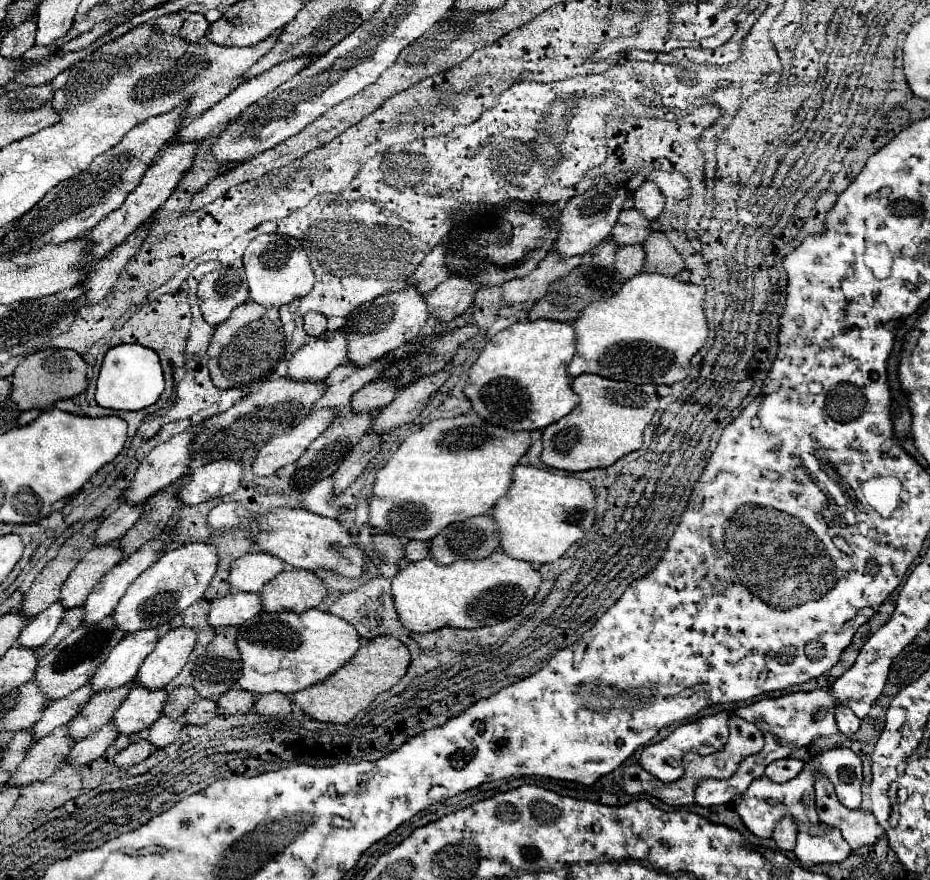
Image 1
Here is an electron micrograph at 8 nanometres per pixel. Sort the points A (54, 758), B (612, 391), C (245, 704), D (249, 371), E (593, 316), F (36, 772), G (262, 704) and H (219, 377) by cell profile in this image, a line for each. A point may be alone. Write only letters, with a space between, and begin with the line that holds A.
A F
B
C
D H
E
G

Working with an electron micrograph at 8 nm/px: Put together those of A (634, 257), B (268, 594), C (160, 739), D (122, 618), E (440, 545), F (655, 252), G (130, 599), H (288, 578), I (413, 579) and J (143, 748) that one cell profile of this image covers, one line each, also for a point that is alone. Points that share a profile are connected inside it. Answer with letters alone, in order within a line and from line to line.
A
B H
C
D G
E
F
I
J

